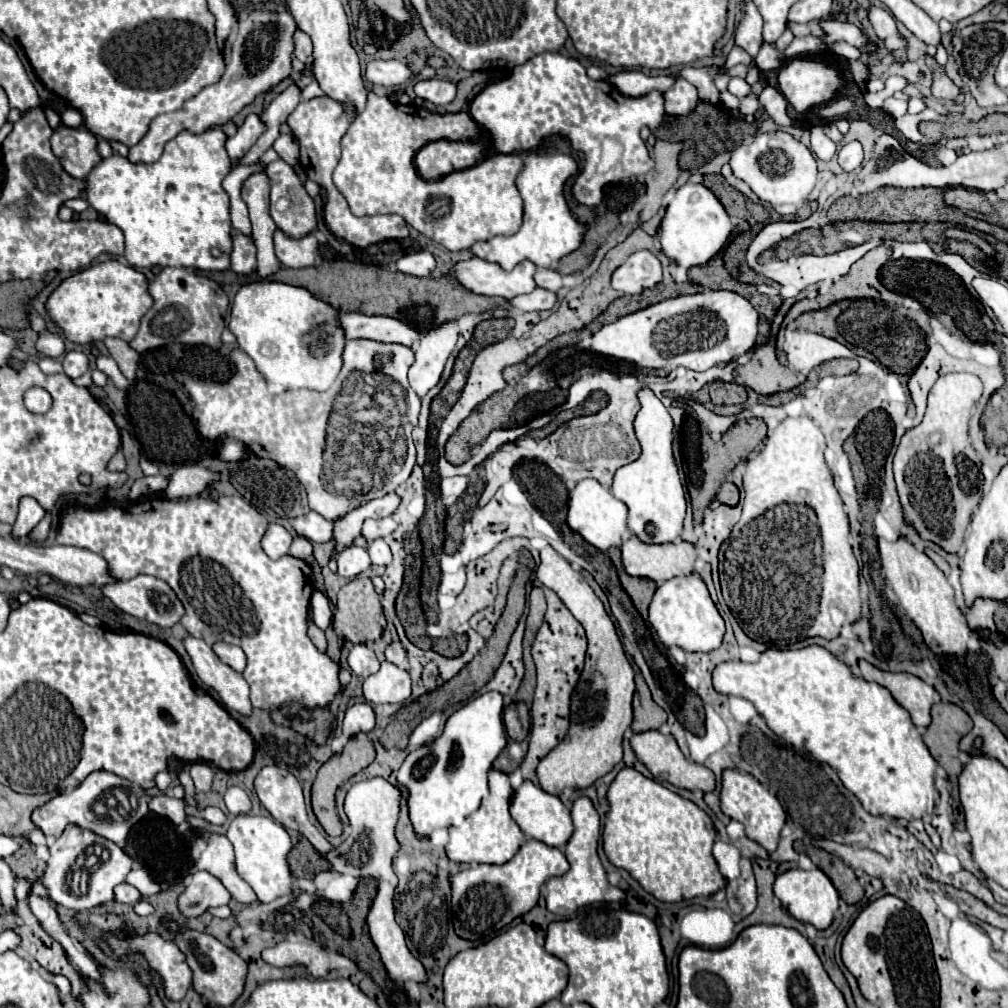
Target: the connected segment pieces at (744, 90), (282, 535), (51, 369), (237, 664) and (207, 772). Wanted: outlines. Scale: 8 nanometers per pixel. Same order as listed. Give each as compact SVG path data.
M730 78L728 90L730 90L734 96L738 96L738 98L750 96L750 86L746 84L746 80L740 80L740 78Z
M270 522L264 538L262 538L262 550L270 556L270 558L282 558L288 554L288 548L290 548L290 542L292 542L292 534L276 524L276 522Z
M40 358L38 364L40 364L40 370L44 374L60 374L60 372L64 372L62 362L56 360L56 358Z
M216 642L216 644L214 644L214 652L216 652L218 658L220 658L224 664L228 664L230 668L234 668L236 672L244 672L246 656L244 656L242 648L232 646L232 644L226 644L226 642Z
M194 762L190 764L190 776L194 780L194 786L198 792L210 790L212 778L214 778L214 766L208 762Z

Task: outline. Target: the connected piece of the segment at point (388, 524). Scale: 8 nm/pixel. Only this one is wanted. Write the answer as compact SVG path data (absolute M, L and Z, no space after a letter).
M386 516L386 518L380 518L380 520L364 520L364 526L362 526L362 536L366 540L376 540L376 538L384 538L388 536L392 530L396 530L396 522L392 516Z

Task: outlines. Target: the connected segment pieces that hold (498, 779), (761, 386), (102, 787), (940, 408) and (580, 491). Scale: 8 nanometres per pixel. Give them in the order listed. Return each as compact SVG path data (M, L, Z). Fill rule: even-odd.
M490 770L490 794L484 798L480 810L472 814L466 824L450 828L450 840L446 844L446 854L454 862L478 862L478 864L504 864L510 862L524 844L524 834L512 820L508 806L512 798L512 786L508 776L498 770Z
M806 291L800 292L795 298L785 299L772 320L768 342L754 350L752 360L746 364L746 370L738 372L738 378L744 386L756 390L758 394L778 394L800 386L806 378L802 374L790 372L776 360L776 338L780 326L792 305L804 299Z
M92 772L76 790L62 792L52 798L48 804L38 808L32 814L34 824L50 836L60 836L68 824L76 824L80 828L90 828L96 834L116 842L118 846L126 844L126 836L130 828L148 814L148 794L144 788L128 782L116 774L108 772Z
M954 372L944 374L936 380L934 388L928 396L928 410L920 426L908 430L896 450L894 456L894 476L898 486L898 496L904 510L906 524L914 526L914 530L920 534L920 538L938 544L942 550L950 554L958 554L964 544L964 532L970 524L970 516L974 506L980 500L980 460L976 450L970 444L968 436L968 420L974 412L974 406L978 398L982 396L982 382L978 376L968 372Z
M562 476L564 484L569 492L568 502L568 526L578 532L588 544L592 544L594 548L606 552L608 548L620 546L624 534L628 532L626 528L626 516L628 516L628 508L624 502L616 500L612 496L611 486L600 486L600 482L596 480L568 480L570 476Z

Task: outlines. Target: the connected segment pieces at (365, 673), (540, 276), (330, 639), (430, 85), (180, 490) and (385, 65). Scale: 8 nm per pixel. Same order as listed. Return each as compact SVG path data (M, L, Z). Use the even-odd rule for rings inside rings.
M366 644L352 646L352 650L348 654L348 664L360 678L368 678L370 674L374 674L380 668L380 662L378 662L374 650L370 650Z
M540 268L540 270L536 272L536 284L538 284L540 288L558 292L558 290L562 288L562 276L560 276L554 268Z
M326 629L326 639L327 639L327 654L330 654L332 660L340 660L340 640L334 631L334 629Z
M420 80L414 86L418 98L432 102L432 104L450 104L456 98L456 86L446 80Z
M198 464L180 466L174 470L172 480L170 480L168 488L164 490L164 494L170 500L192 498L192 496L200 494L214 480L218 480L218 474L214 474L212 470L208 470L204 466L198 466Z
M372 60L366 68L366 80L380 86L400 86L410 78L414 78L414 72L398 60Z

